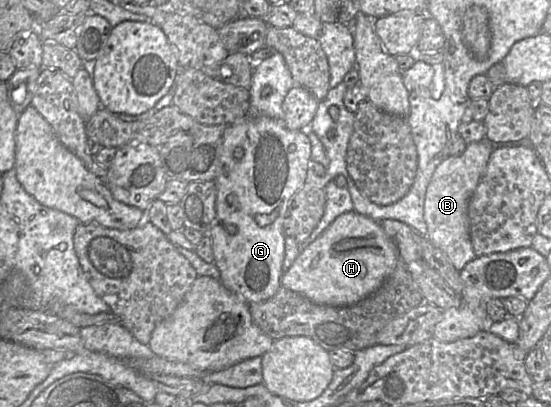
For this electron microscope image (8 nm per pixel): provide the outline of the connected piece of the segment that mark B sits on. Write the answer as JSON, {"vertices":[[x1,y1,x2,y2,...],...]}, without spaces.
{"vertices":[[488,138,468,144,462,155,451,155,436,168,427,187,424,203,427,239,446,254,458,271,476,257,470,236,468,206,494,149,495,145]]}

